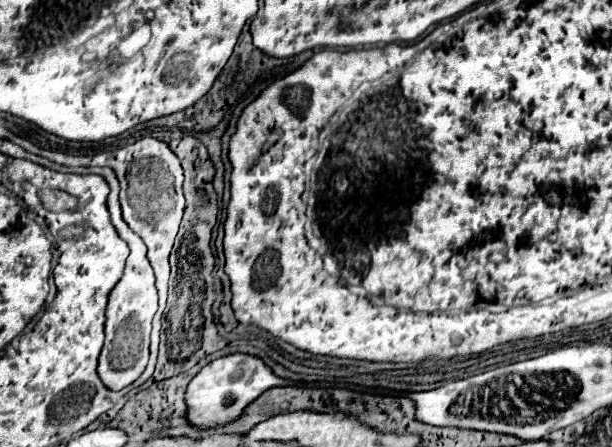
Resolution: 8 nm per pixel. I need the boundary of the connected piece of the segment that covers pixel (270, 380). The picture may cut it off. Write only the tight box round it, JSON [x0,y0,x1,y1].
[185,354,283,430]

